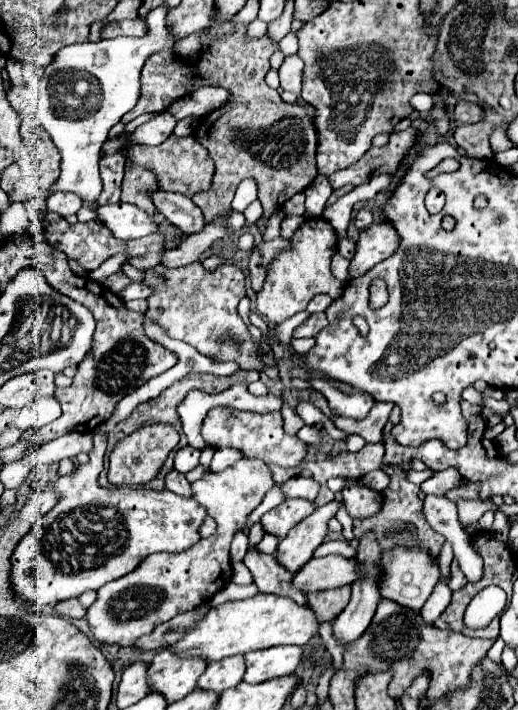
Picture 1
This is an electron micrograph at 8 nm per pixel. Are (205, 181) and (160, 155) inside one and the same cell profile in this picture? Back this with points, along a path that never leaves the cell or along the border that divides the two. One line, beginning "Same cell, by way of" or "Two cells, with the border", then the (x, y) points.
Same cell, by way of (171, 170)

